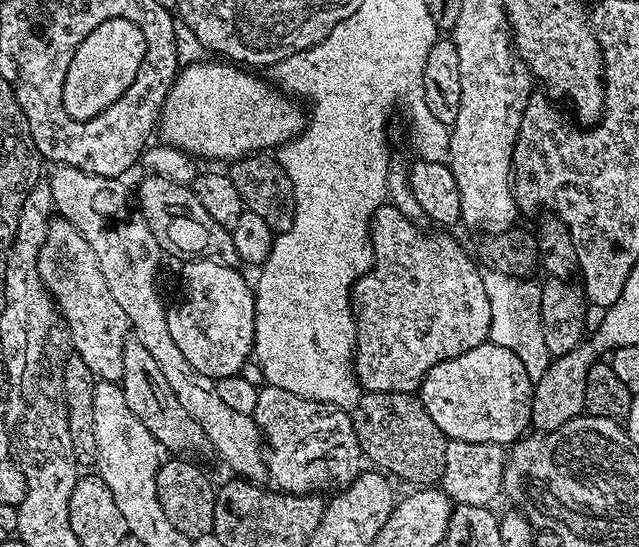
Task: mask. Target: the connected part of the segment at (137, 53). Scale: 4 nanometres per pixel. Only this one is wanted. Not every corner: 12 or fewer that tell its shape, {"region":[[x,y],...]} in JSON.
{"region":[[112,17],[79,44],[62,101],[85,121],[137,77],[146,35]]}

